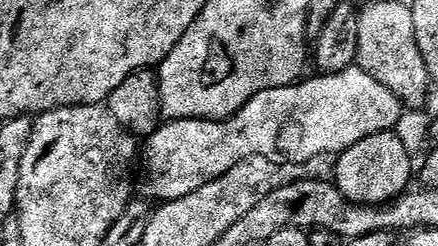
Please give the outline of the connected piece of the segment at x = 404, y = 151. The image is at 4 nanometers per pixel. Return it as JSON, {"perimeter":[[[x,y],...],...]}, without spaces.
{"perimeter":[[[393,131],[375,133],[355,145],[351,149],[342,151],[337,163],[337,188],[348,199],[355,203],[372,203],[380,205],[398,199],[400,195],[410,190],[409,178],[414,178],[415,163],[409,160],[410,148],[406,147],[405,140]]]}

